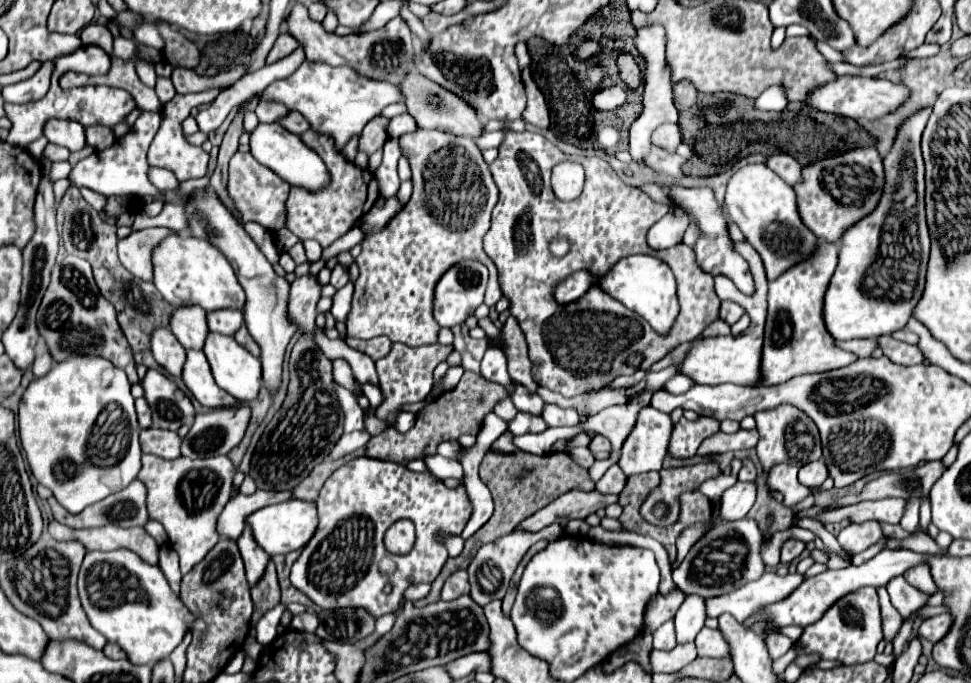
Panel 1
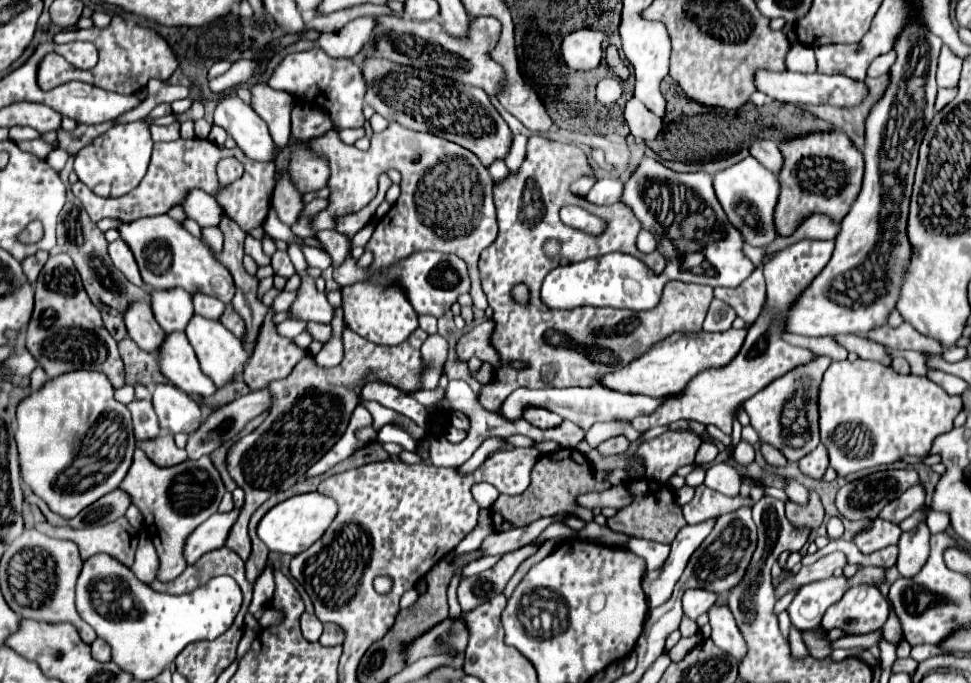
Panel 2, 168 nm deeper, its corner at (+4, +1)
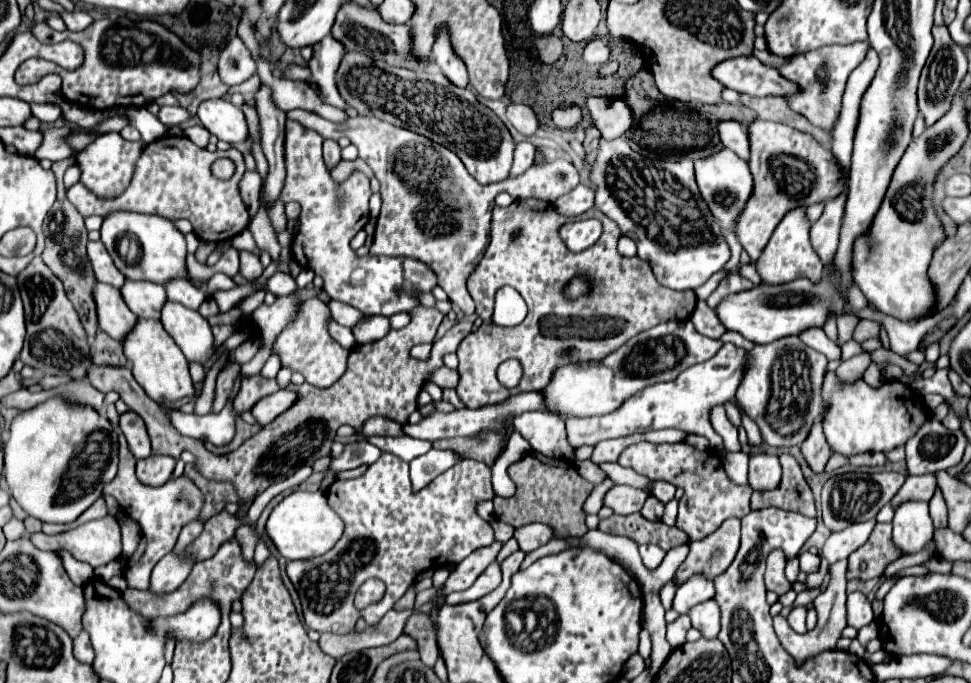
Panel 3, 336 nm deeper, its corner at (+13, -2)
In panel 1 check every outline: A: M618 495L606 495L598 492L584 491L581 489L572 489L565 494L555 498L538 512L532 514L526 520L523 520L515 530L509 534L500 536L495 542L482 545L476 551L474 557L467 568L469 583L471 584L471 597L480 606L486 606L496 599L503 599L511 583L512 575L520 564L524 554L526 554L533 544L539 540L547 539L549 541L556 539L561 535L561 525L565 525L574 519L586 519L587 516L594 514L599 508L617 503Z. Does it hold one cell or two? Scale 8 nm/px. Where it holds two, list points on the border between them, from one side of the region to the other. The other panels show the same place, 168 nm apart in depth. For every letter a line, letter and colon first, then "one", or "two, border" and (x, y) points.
A: two, border (560, 525), (551, 523), (542, 529), (534, 531), (517, 527)

